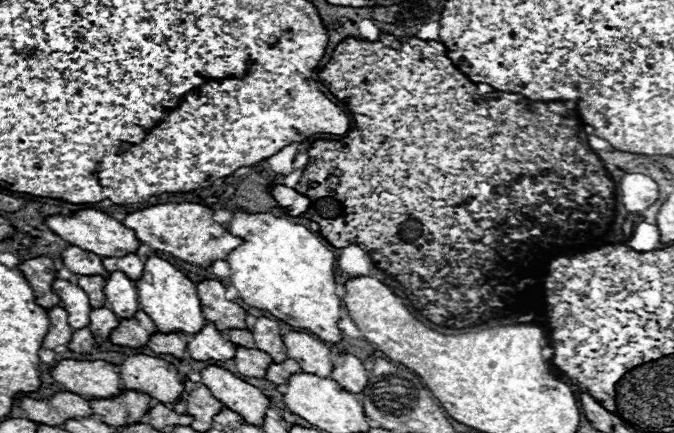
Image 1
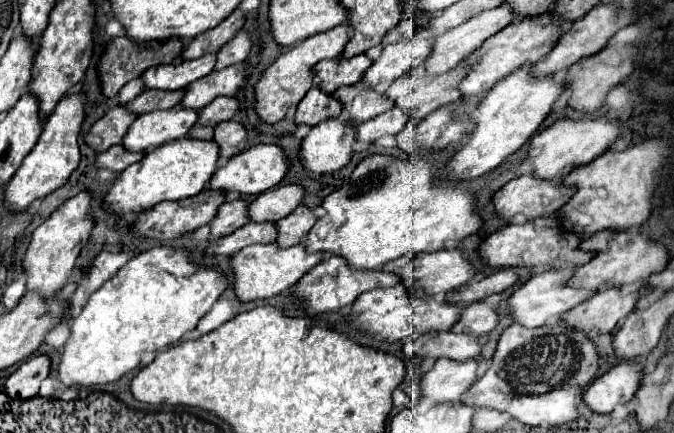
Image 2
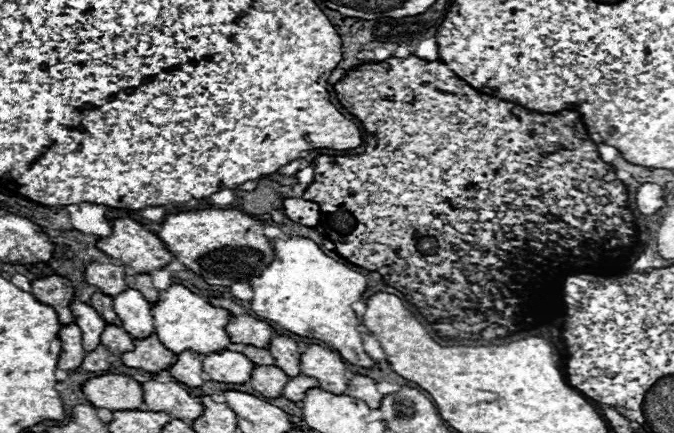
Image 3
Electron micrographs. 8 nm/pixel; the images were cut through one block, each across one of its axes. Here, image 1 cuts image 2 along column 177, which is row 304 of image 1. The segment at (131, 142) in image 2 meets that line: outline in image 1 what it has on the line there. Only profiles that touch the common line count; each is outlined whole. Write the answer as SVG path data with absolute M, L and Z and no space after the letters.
M122 272L110 274L104 286L106 308L110 308L118 318L132 318L140 310L136 284Z

